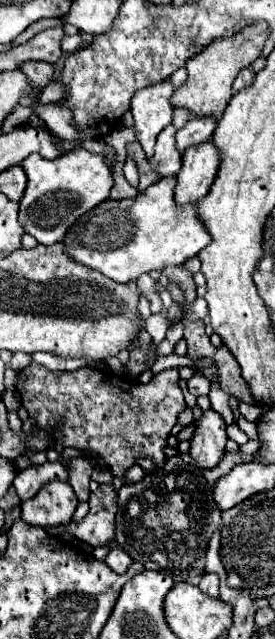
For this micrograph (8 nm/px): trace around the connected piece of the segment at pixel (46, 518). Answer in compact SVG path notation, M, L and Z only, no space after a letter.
M47 483L35 497L21 501L21 519L29 525L67 525L79 501L69 483Z

